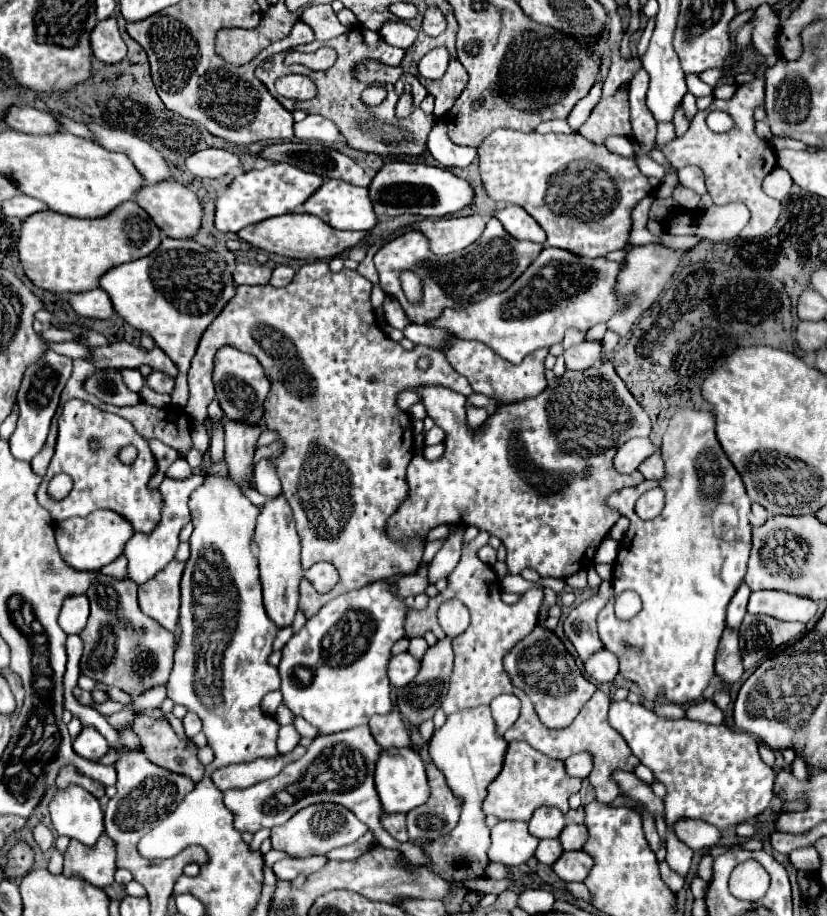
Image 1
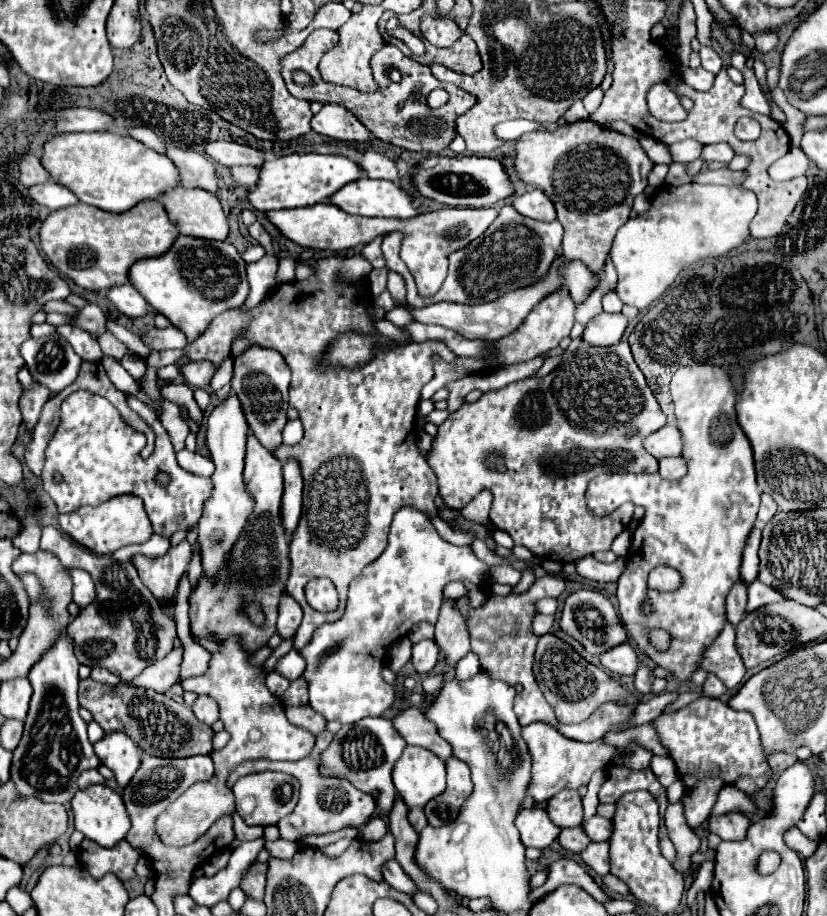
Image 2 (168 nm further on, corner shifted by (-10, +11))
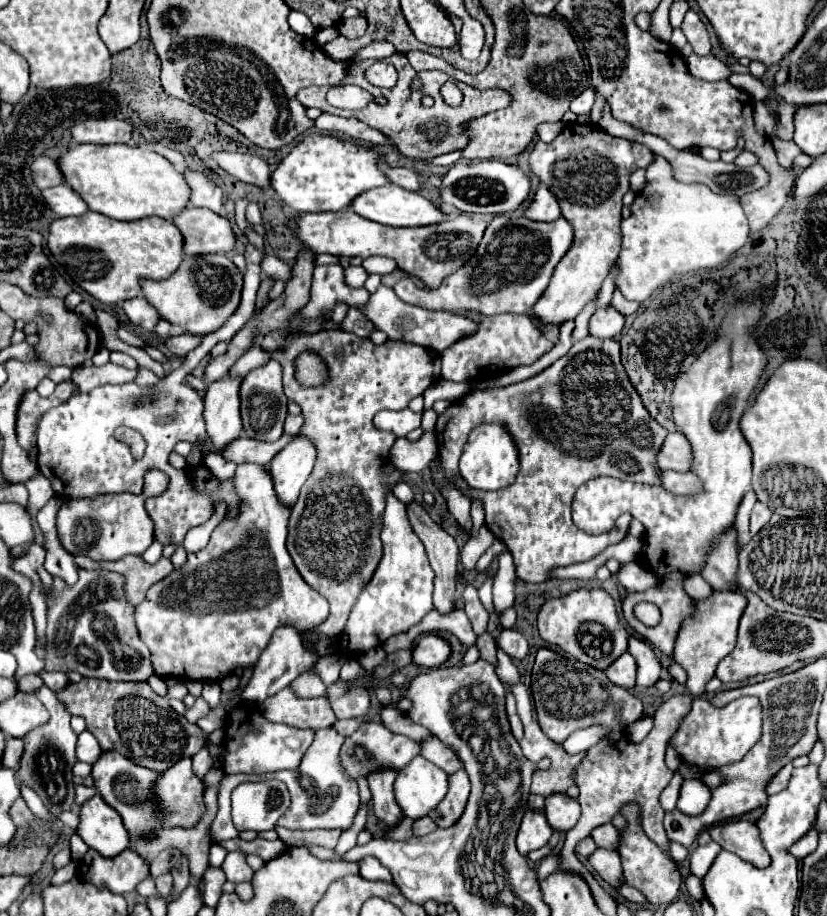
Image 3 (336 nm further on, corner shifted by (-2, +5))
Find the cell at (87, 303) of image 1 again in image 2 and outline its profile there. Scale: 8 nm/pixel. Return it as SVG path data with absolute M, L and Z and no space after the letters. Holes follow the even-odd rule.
M121 284L107 290L107 298L111 304L125 316L137 318L147 312L147 302L137 294L137 290L131 284Z

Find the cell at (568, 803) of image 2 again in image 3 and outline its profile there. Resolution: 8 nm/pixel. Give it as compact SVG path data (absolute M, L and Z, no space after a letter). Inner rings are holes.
M551 794L545 798L545 816L555 830L567 832L579 822L581 806L567 794Z

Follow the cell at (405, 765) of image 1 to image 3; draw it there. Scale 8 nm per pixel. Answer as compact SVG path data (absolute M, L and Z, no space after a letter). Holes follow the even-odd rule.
M423 756L413 758L397 774L395 794L403 814L417 820L427 816L445 798L449 782L447 774Z

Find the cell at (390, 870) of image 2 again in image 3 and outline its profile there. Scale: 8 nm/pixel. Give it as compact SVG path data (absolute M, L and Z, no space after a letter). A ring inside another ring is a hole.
M367 856L367 858L361 858L359 862L359 874L367 880L383 880L383 882L391 882L391 872L373 856Z

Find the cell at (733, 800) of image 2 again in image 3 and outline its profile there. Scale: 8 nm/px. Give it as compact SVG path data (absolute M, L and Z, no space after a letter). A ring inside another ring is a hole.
M685 780L681 786L681 796L679 796L677 808L683 814L697 816L707 808L709 800L711 800L711 792L701 780Z

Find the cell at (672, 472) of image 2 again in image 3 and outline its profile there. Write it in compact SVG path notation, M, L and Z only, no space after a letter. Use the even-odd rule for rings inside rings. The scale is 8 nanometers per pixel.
M663 470L663 488L675 496L689 496L701 492L701 480L693 472L675 472L675 470Z

